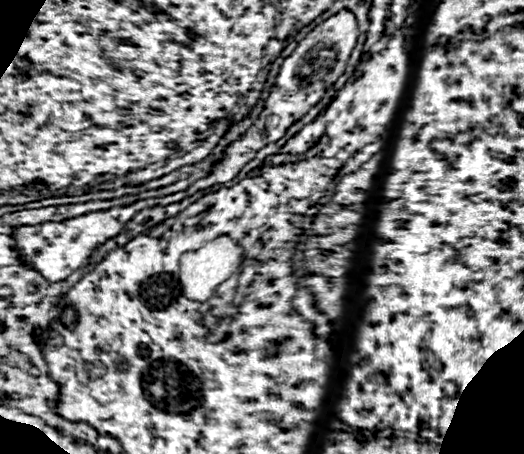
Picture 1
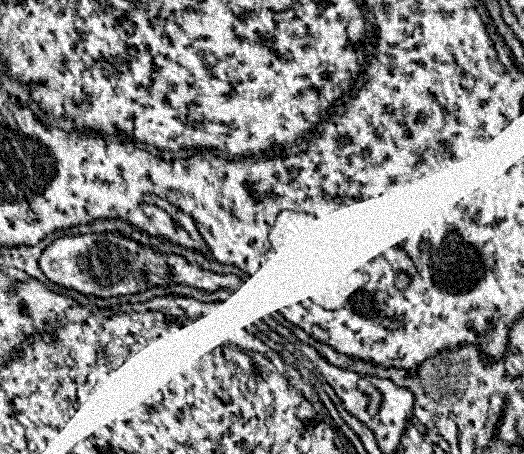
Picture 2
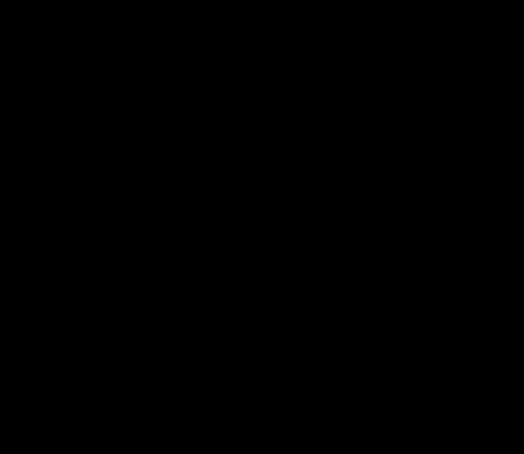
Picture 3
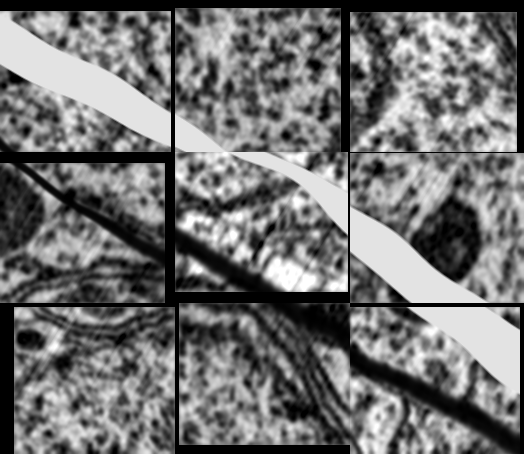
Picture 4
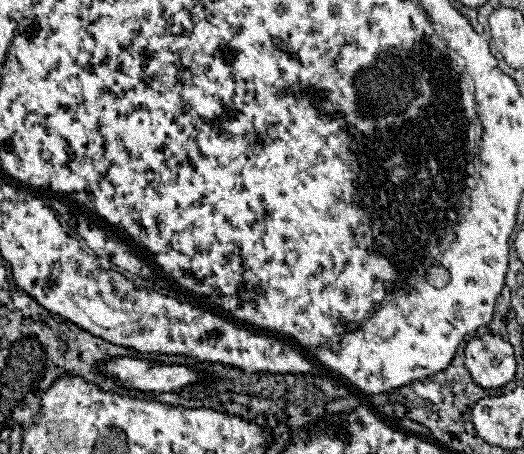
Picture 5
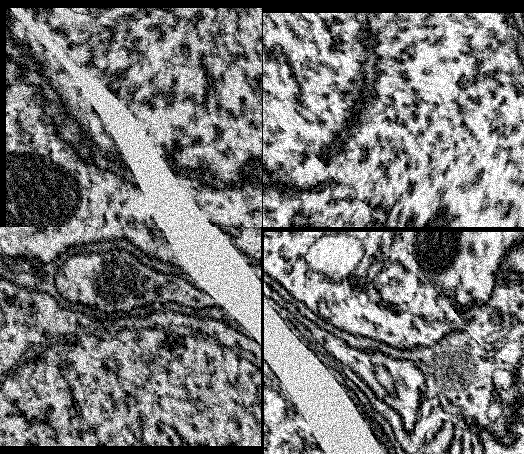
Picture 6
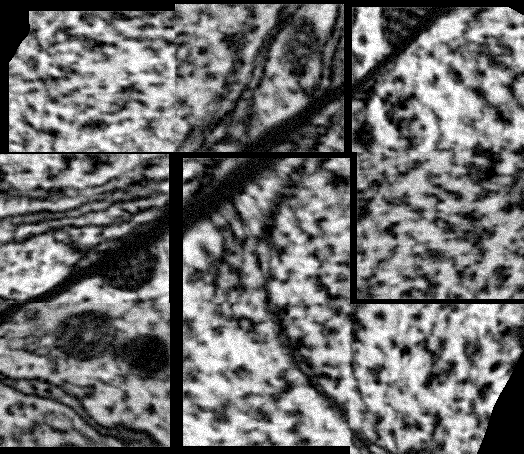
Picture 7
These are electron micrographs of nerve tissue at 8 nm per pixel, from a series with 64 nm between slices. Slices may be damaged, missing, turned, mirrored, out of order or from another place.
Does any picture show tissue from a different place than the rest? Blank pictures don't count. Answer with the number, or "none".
5

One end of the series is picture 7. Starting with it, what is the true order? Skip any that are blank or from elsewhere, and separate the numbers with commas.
7, 1, 4, 2, 6

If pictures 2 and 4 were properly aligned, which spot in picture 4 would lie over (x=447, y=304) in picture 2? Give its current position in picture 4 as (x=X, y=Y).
(x=407, y=328)

